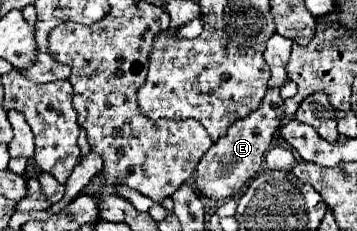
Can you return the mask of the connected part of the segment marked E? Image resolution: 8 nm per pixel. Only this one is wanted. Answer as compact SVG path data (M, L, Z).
M271 87L267 89L259 109L251 111L243 119L237 119L227 129L227 133L219 141L215 141L209 147L209 151L203 155L195 173L195 191L199 191L199 195L209 199L227 199L239 195L245 189L245 183L249 183L261 169L265 153L271 147L275 131L283 125L283 119L285 119L285 109L283 109L283 99L279 95L279 87Z

